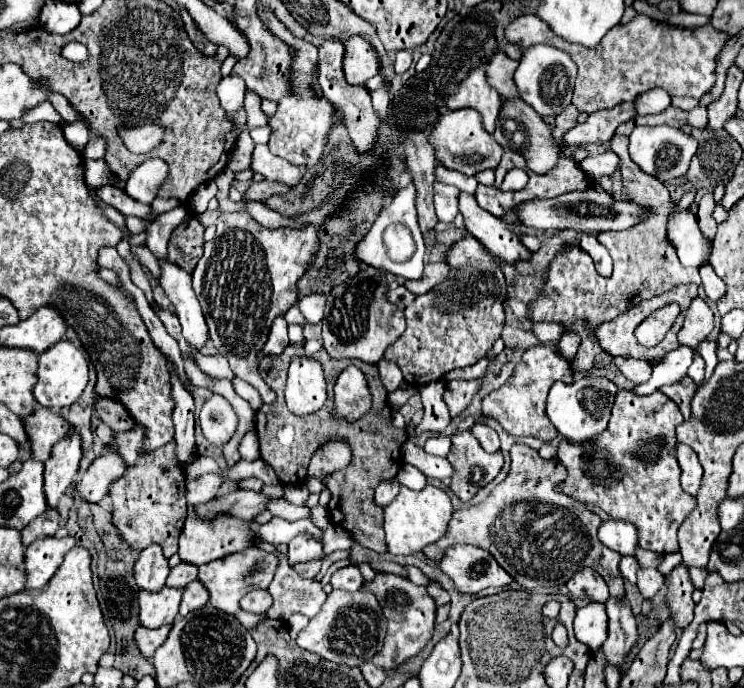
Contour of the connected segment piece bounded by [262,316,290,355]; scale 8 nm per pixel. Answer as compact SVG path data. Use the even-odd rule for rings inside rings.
M280 316L274 320L272 330L270 330L268 340L262 350L266 352L266 355L279 355L289 342L288 334L286 334L286 320L284 320L284 316Z

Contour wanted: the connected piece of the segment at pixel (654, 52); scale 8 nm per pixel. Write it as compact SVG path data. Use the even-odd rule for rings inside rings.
M532 14L516 18L512 24L506 26L504 34L508 42L520 44L522 48L534 44L550 44L568 52L578 66L572 104L580 112L588 114L604 108L614 108L622 102L632 102L638 94L656 86L664 88L670 96L700 98L712 88L716 80L716 56L728 40L728 36L724 32L718 32L710 22L700 28L682 28L668 22L658 22L646 14L636 14L632 22L614 26L602 38L596 50L556 38L556 34L548 30L544 20Z

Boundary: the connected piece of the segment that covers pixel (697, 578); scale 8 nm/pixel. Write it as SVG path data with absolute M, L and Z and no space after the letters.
M690 567L688 572L690 572L690 578L692 578L694 587L701 590L704 587L705 579L708 575L706 568Z

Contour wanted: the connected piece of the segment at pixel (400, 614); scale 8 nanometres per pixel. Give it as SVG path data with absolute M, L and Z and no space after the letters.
M374 570L374 574L376 574L374 580L364 582L362 590L372 592L378 598L382 612L388 620L388 632L386 632L382 650L372 658L372 662L384 670L392 670L392 668L400 666L406 658L418 654L432 638L434 624L436 624L436 602L428 594L426 586L412 584L410 578L386 574L386 572L378 572L378 570Z

